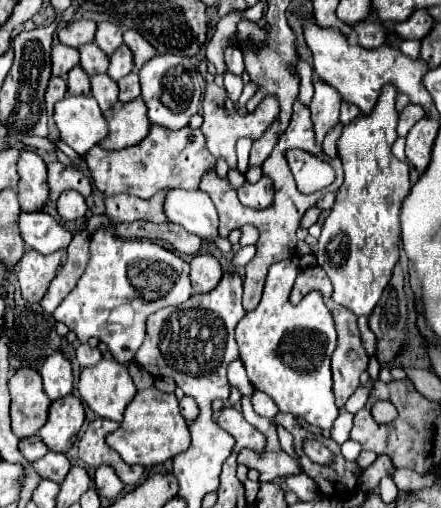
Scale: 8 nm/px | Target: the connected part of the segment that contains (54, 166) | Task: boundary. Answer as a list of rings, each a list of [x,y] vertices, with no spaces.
[[[62,162],[48,164],[48,186],[50,186],[50,202],[56,202],[64,190],[76,190],[84,198],[92,196],[90,180],[76,166],[66,166]]]

